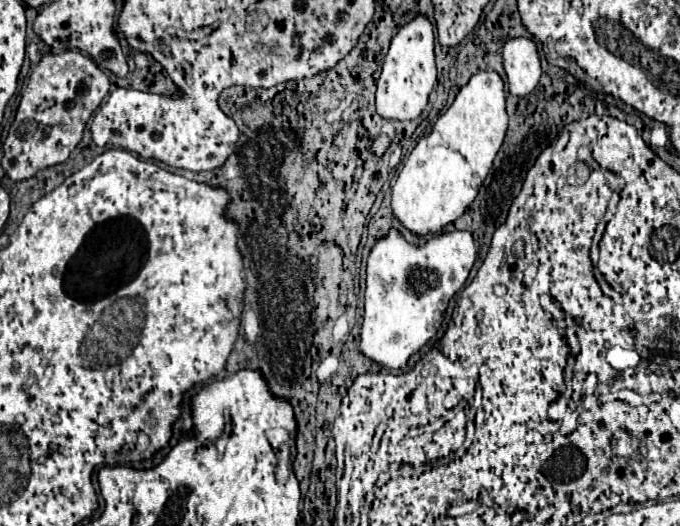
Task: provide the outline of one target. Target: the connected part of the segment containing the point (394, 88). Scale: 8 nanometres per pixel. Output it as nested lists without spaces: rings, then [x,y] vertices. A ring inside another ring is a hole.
[[[417,14],[411,22],[399,28],[399,32],[391,40],[391,48],[385,56],[381,76],[377,80],[375,108],[379,116],[387,120],[411,120],[425,110],[427,98],[437,82],[433,46],[435,34],[433,24],[427,16]]]

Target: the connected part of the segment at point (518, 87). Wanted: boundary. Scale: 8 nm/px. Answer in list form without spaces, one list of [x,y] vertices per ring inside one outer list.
[[[511,38],[503,46],[503,66],[513,96],[527,96],[541,76],[537,46],[529,38]]]

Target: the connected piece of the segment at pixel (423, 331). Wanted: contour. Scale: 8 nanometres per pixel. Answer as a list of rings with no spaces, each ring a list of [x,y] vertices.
[[[397,230],[381,238],[367,260],[361,354],[387,370],[405,368],[411,354],[419,352],[439,332],[447,304],[463,288],[475,258],[473,236],[465,230],[435,236],[423,246],[411,246]]]

